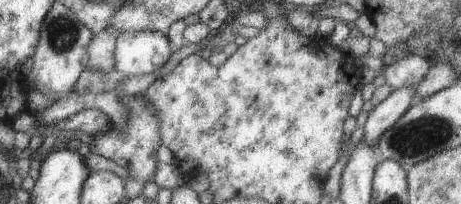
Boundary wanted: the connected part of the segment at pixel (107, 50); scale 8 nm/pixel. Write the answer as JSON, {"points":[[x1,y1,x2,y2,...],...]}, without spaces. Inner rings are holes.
{"points":[[113,28,94,32,87,45,88,66,96,71,107,72,114,67,116,37]]}

